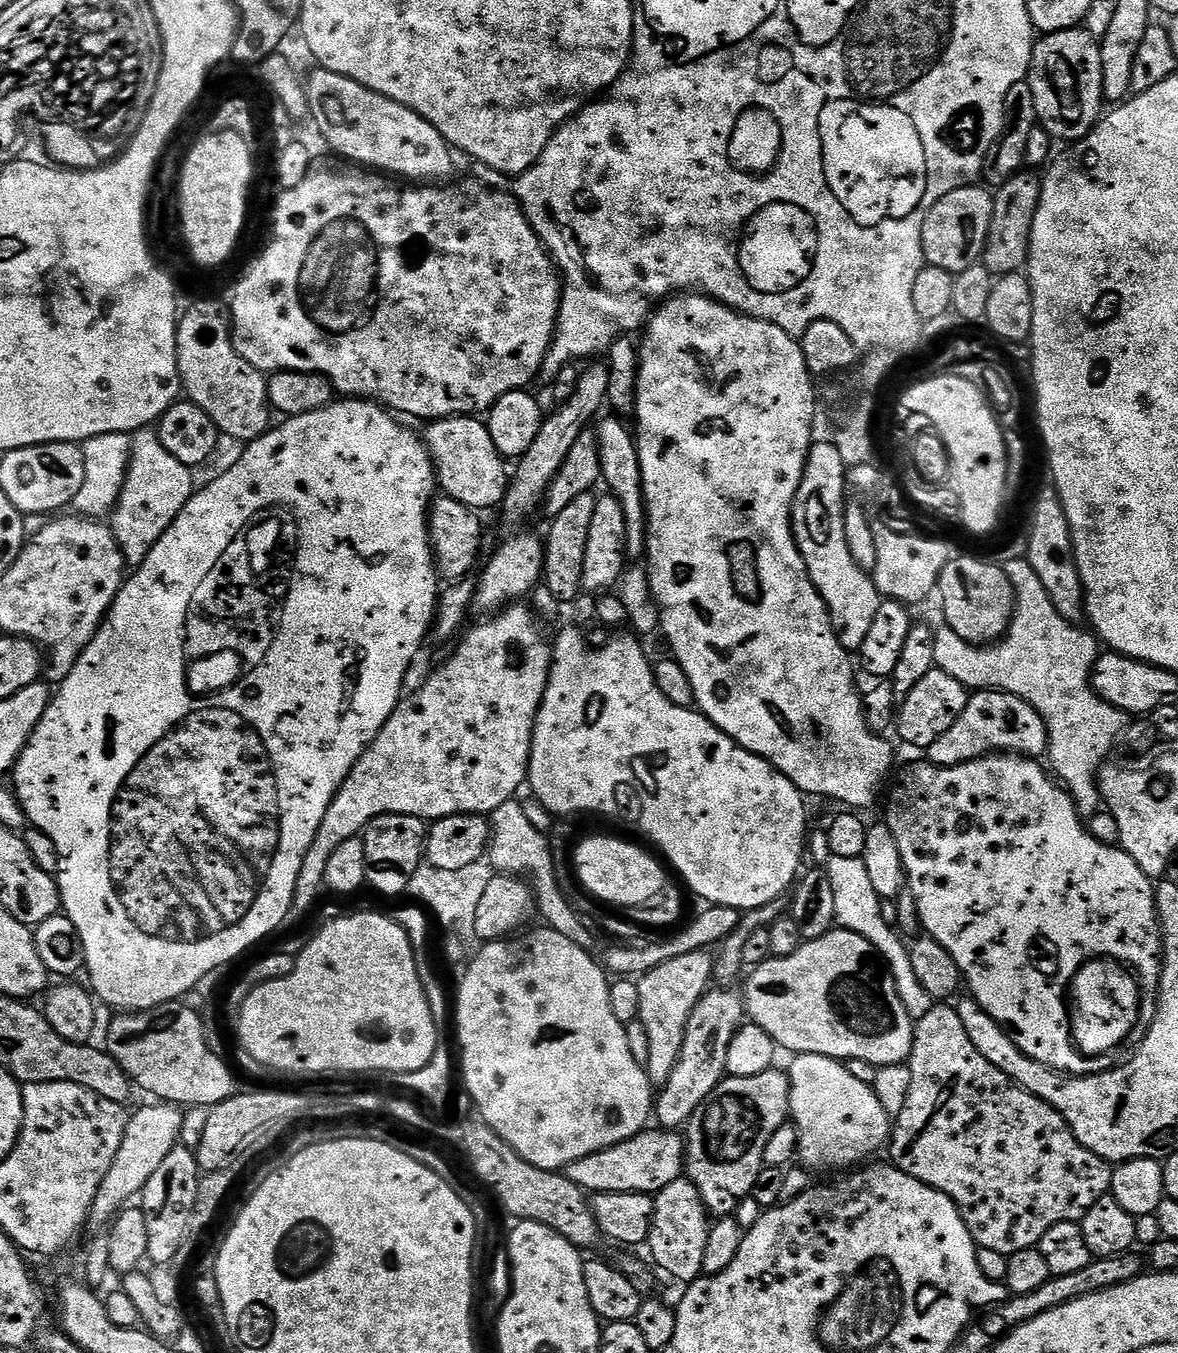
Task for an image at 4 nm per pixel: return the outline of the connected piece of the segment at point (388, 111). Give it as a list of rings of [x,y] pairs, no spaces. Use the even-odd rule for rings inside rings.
[[[328,68],[314,70],[306,80],[310,116],[335,155],[390,176],[412,178],[414,182],[438,182],[448,178],[454,168],[455,155],[432,123],[426,122],[412,108],[353,79]]]

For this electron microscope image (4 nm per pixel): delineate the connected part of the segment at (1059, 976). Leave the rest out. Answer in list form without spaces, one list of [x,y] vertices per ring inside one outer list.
[[[993,754],[991,756],[983,756],[977,760],[971,760],[965,764],[958,766],[950,766],[949,768],[937,768],[931,763],[923,762],[924,764],[908,764],[900,773],[895,773],[894,779],[891,781],[892,793],[888,796],[888,817],[886,823],[890,834],[894,834],[894,842],[898,842],[898,854],[902,854],[902,866],[904,867],[904,875],[906,877],[906,886],[913,891],[914,898],[917,902],[917,914],[919,916],[919,927],[923,929],[927,935],[932,936],[946,948],[946,954],[950,954],[950,958],[954,958],[954,962],[958,966],[963,983],[966,988],[969,988],[971,999],[978,1002],[978,1006],[982,1006],[982,1010],[986,1010],[986,1014],[990,1014],[990,1018],[994,1018],[994,1022],[999,1028],[1003,1028],[1008,1033],[1008,1037],[1014,1042],[1014,1046],[1018,1046],[1018,1050],[1022,1050],[1022,1054],[1026,1054],[1026,1058],[1030,1058],[1034,1062],[1038,1062],[1042,1066],[1046,1066],[1055,1072],[1063,1072],[1070,1076],[1093,1076],[1096,1072],[1106,1072],[1110,1067],[1110,1060],[1105,1056],[1086,1056],[1081,1055],[1081,1052],[1076,1047],[1072,1038],[1072,1028],[1070,1017],[1070,985],[1078,974],[1081,967],[1091,960],[1099,960],[1107,958],[1109,960],[1119,961],[1120,964],[1127,966],[1129,969],[1135,970],[1138,973],[1139,986],[1145,993],[1159,993],[1160,990],[1160,970],[1162,967],[1162,937],[1160,935],[1160,918],[1156,915],[1156,888],[1153,881],[1144,873],[1138,866],[1138,862],[1134,862],[1134,858],[1130,858],[1130,854],[1126,854],[1124,849],[1111,844],[1103,844],[1098,838],[1094,838],[1092,833],[1088,831],[1085,821],[1076,811],[1076,804],[1072,800],[1067,791],[1049,773],[1046,771],[1045,765],[1037,762],[1035,759],[1027,756],[1013,756],[1011,754]]]

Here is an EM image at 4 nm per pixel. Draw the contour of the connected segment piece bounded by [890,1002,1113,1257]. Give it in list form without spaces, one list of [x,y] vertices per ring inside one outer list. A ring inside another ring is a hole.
[[[948,1002],[933,1003],[930,1014],[926,1014],[920,1020],[915,1021],[912,1029],[912,1055],[908,1057],[907,1066],[912,1071],[910,1078],[910,1094],[906,1094],[906,1106],[894,1118],[894,1127],[890,1132],[890,1148],[892,1144],[891,1163],[910,1178],[946,1194],[954,1202],[956,1209],[962,1214],[966,1226],[970,1230],[973,1240],[977,1245],[986,1250],[998,1250],[1003,1256],[1013,1256],[1018,1250],[1035,1248],[1039,1245],[1042,1234],[1050,1230],[1050,1226],[1058,1226],[1058,1222],[1079,1222],[1084,1215],[1104,1196],[1109,1195],[1112,1187],[1113,1165],[1109,1161],[1098,1158],[1090,1150],[1086,1150],[1074,1138],[1074,1134],[1068,1128],[1065,1120],[1059,1116],[1046,1102],[1042,1102],[1034,1094],[1030,1094],[1024,1088],[1018,1087],[1009,1076],[1002,1074],[1002,1070],[995,1068],[970,1042],[970,1034],[966,1034],[966,1026],[962,1026],[962,1018],[956,1012],[955,1007]]]

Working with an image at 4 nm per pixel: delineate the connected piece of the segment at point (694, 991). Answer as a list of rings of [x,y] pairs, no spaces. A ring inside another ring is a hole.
[[[707,951],[682,954],[678,958],[662,962],[662,966],[645,972],[643,976],[639,977],[640,1015],[638,1024],[650,1038],[650,1062],[646,1066],[646,1071],[653,1085],[663,1086],[667,1084],[670,1074],[675,1070],[676,1063],[680,1060],[680,1051],[684,1045],[684,1035],[686,1034],[686,1026],[688,1025],[690,1014],[702,1003],[704,993],[709,991],[710,985],[713,983],[714,960],[711,955],[709,957],[708,955]]]

